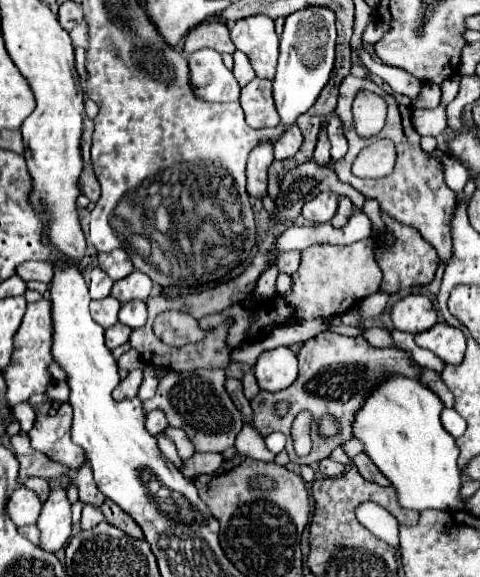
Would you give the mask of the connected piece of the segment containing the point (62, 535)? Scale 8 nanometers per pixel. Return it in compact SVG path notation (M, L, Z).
M63 487L51 491L47 503L43 503L41 515L35 525L41 531L39 547L43 551L57 553L67 543L71 535L71 503Z

